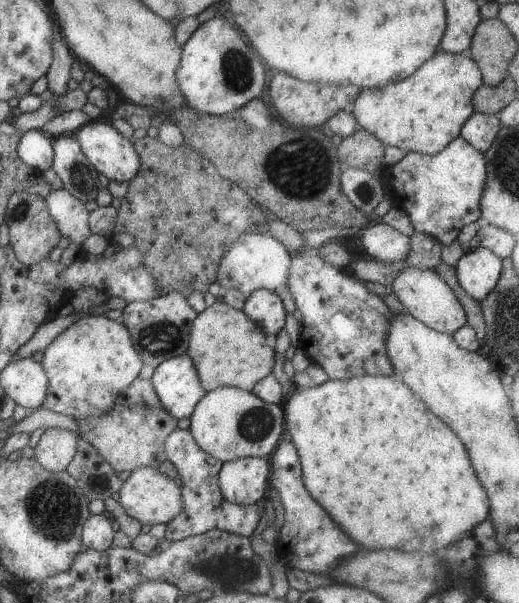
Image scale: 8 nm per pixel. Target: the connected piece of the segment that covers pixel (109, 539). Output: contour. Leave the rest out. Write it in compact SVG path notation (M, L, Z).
M92 515L85 522L82 530L82 544L85 549L107 550L113 544L116 532L115 520L110 515Z

